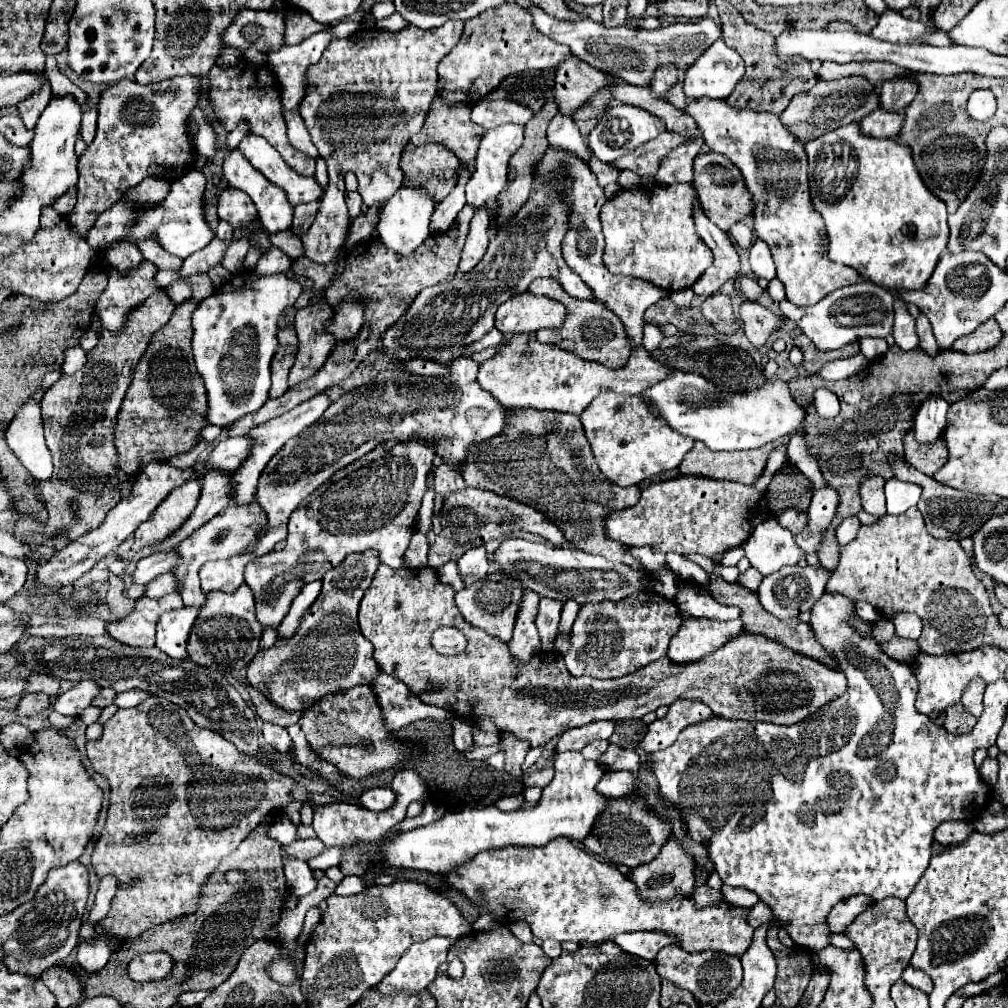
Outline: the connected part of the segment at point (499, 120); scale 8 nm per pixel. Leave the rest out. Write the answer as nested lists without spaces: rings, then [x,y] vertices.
[[[479,101],[475,103],[471,112],[473,123],[481,125],[485,131],[495,129],[505,123],[515,123],[515,125],[525,125],[533,113],[513,101]]]

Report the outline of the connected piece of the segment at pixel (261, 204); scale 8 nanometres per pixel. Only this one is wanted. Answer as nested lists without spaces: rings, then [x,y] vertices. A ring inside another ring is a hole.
[[[237,149],[223,159],[223,177],[231,187],[243,189],[251,195],[259,209],[259,219],[269,233],[291,229],[293,207],[287,197],[241,155]]]

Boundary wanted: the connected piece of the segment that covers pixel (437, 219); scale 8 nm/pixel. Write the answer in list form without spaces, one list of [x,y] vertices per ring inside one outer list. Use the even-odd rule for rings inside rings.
[[[461,163],[461,169],[459,169],[459,179],[457,179],[457,187],[455,191],[451,191],[441,203],[437,203],[435,207],[435,213],[433,213],[433,219],[431,219],[431,231],[433,233],[443,233],[449,229],[449,225],[453,223],[453,219],[457,217],[457,213],[463,209],[463,205],[467,203],[465,201],[465,183],[469,181],[469,165]]]

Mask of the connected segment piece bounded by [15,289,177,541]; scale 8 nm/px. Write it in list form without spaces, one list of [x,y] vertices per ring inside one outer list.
[[[163,289],[155,291],[149,299],[145,299],[145,303],[141,303],[141,307],[137,307],[137,311],[133,311],[133,315],[129,315],[129,323],[125,325],[125,331],[121,331],[121,335],[113,335],[111,331],[101,331],[97,347],[87,353],[85,367],[73,375],[61,375],[61,379],[43,395],[41,411],[43,411],[43,423],[45,423],[45,441],[53,455],[55,473],[49,481],[35,481],[35,487],[43,495],[49,519],[47,519],[47,523],[35,523],[33,517],[19,515],[19,521],[15,525],[17,539],[25,539],[27,533],[33,533],[33,531],[43,533],[47,539],[53,539],[59,529],[67,529],[69,541],[73,541],[73,539],[93,531],[95,527],[99,527],[103,523],[107,511],[111,507],[115,507],[115,503],[121,499],[119,477],[115,475],[119,469],[117,453],[113,447],[117,411],[123,403],[127,387],[131,385],[133,369],[135,369],[137,361],[141,359],[141,355],[145,353],[149,339],[153,337],[153,333],[157,329],[161,329],[169,321],[175,307],[177,305],[167,297],[167,293]]]

